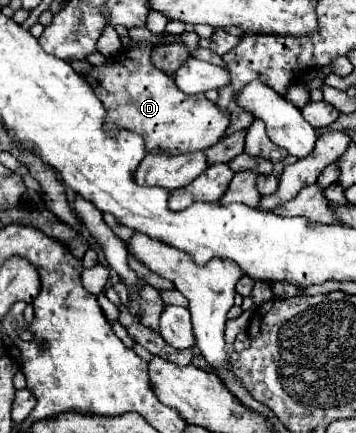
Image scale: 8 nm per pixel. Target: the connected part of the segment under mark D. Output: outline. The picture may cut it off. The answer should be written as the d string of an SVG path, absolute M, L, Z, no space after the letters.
M150 47L124 49L118 53L118 57L110 57L104 67L94 67L86 75L94 93L108 111L108 127L124 127L128 131L140 133L148 151L162 149L166 153L190 153L198 149L204 151L218 143L230 125L228 111L208 101L202 93L182 93L170 75L154 67L150 53Z

